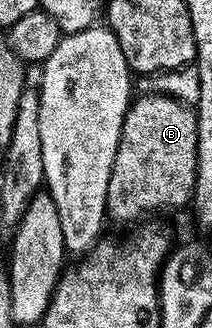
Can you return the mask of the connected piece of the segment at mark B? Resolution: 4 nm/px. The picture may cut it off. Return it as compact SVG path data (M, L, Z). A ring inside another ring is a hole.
M153 92L143 93L143 98L135 97L131 101L128 112L124 116L124 124L120 132L120 144L116 148L116 160L112 164L112 176L108 180L108 200L106 201L106 217L114 222L134 222L138 224L143 221L145 214L154 214L157 210L178 210L182 205L191 201L194 192L194 181L196 180L196 116L193 109L187 103L170 98L167 94L155 94Z

